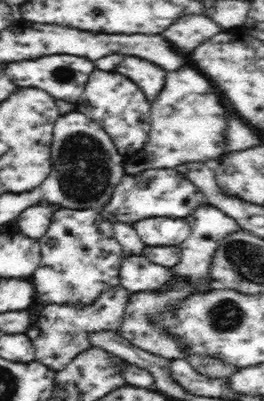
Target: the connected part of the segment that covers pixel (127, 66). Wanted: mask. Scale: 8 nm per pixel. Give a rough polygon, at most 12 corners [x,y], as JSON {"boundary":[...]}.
{"boundary":[[108,54],[96,68],[118,72],[140,86],[150,104],[166,72],[142,58]]}

